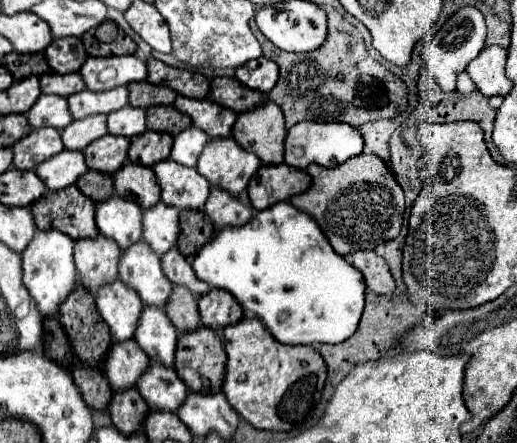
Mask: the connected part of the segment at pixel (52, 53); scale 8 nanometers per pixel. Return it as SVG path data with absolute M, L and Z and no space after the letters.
M60 37L52 39L52 43L44 51L48 65L56 73L76 73L80 65L86 61L84 45L78 37Z

